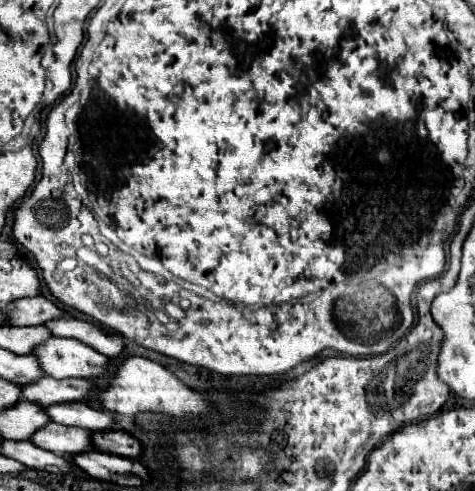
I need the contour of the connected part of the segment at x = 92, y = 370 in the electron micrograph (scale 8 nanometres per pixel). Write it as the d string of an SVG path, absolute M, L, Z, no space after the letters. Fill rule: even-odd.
M53 338L37 350L39 364L53 378L99 378L109 358L75 338Z

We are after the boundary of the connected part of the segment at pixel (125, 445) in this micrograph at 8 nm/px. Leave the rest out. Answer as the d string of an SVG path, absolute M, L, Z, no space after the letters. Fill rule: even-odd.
M107 430L101 434L93 434L93 446L95 450L103 450L125 458L139 458L143 454L141 442L125 430Z

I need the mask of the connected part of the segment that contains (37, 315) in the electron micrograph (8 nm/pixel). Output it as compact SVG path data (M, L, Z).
M45 296L17 300L15 312L9 312L9 324L13 326L43 326L51 320L59 320L65 316L65 310Z

